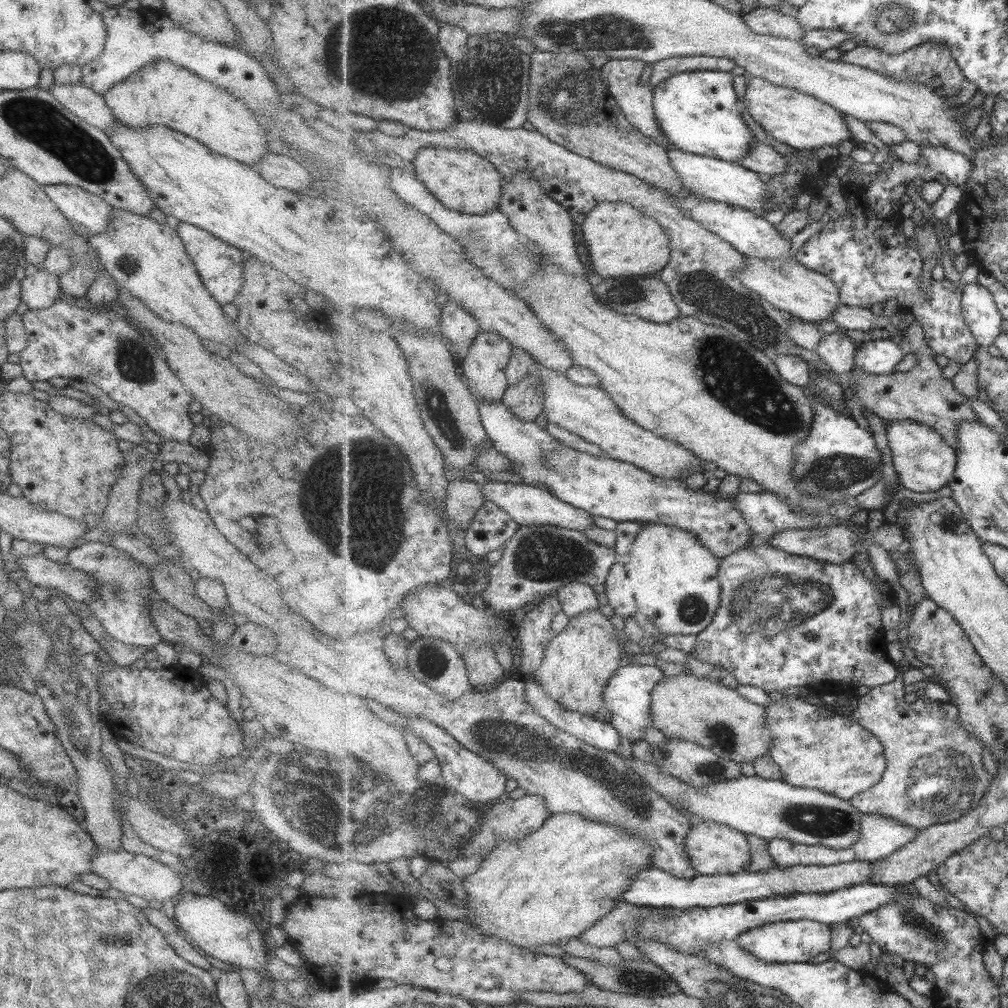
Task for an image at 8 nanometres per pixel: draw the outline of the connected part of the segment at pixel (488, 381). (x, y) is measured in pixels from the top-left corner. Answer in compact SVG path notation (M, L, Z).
M481 330L478 338L474 340L473 346L470 346L468 352L465 353L465 357L459 361L460 372L465 376L468 387L479 406L480 403L499 403L506 397L506 390L509 387L506 368L512 357L513 349L514 346L509 340L494 332Z

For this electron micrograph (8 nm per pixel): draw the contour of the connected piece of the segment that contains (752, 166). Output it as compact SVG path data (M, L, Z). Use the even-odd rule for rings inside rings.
M753 141L750 151L737 161L741 166L761 176L778 175L785 172L786 160L775 148Z

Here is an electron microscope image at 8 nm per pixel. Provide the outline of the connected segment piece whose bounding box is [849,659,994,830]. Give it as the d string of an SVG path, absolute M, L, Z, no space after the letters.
M901 660L900 663L897 663L898 666L898 676L897 679L891 684L885 684L883 686L875 687L871 689L867 694L859 698L859 703L857 709L850 714L850 719L861 724L867 730L870 730L880 741L881 744L885 747L886 752L886 769L883 773L882 779L869 790L864 790L860 792L859 795L854 796L850 803L862 813L879 813L883 816L890 816L898 821L902 822L902 825L908 824L912 827L918 829L925 829L932 827L936 824L947 824L949 821L953 822L959 820L962 816L968 815L971 811L974 811L981 802L981 799L984 798L985 794L989 790L991 783L994 781L994 776L985 771L985 766L983 766L983 743L982 740L975 736L973 733L970 733L960 721L960 708L957 708L956 704L952 702L942 703L928 699L927 696L922 696L917 698L913 703L905 702L905 682L904 676L905 673L913 666L908 661Z

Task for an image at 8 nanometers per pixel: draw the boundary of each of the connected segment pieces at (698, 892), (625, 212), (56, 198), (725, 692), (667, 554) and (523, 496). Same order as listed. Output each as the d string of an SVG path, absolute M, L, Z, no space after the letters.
M854 860L831 866L803 866L798 864L791 868L780 867L750 872L745 870L735 874L699 875L693 879L681 879L672 876L659 867L644 868L629 891L625 892L624 902L649 908L673 910L691 910L696 907L714 908L733 904L748 903L750 900L767 899L771 894L777 896L796 895L797 893L829 893L853 886L869 883L874 873L872 862Z
M603 202L580 224L593 272L602 279L658 275L671 260L671 243L664 228L628 202Z
M68 184L42 185L42 189L68 221L88 228L94 235L108 227L113 208L98 196Z
M680 673L663 677L658 683L651 699L652 726L669 739L678 738L693 741L703 748L712 750L717 756L735 762L753 763L757 757L770 754L773 733L769 730L766 707L754 704L729 686L717 680Z
M641 522L635 544L629 552L629 562L625 564L629 578L633 580L635 598L640 610L649 621L664 634L695 634L703 632L716 618L722 601L722 580L720 579L721 560L705 547L689 529L656 522Z
M489 480L480 487L488 500L493 501L501 510L510 514L510 517L521 526L549 525L583 531L587 530L591 524L594 525L591 517L589 517L589 512L582 508L577 508L572 504L567 504L564 500L557 498L553 492L546 489L527 485L526 483L513 484L513 482L495 482Z

